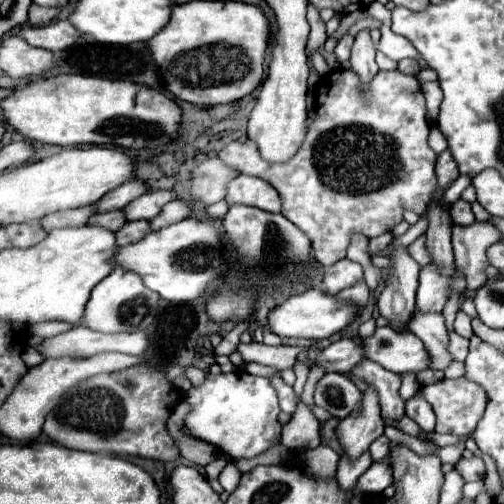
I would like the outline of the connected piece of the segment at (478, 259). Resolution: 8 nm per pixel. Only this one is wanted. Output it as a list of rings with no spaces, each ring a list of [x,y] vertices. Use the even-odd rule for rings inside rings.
[[[474,222],[471,226],[453,226],[452,247],[455,266],[467,278],[467,290],[477,290],[487,280],[487,248],[501,242],[501,232],[491,222]]]

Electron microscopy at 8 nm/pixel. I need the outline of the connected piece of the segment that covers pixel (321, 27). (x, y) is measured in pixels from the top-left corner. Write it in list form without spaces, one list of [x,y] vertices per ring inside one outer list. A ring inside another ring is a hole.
[[[313,6],[307,8],[307,22],[311,26],[311,34],[309,34],[309,42],[307,48],[309,50],[317,50],[319,46],[325,44],[327,34],[325,34],[325,24],[319,18],[319,10],[313,10]]]

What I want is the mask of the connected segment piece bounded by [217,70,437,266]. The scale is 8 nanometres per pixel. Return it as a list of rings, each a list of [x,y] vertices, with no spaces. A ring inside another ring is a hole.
[[[333,70],[323,76],[317,86],[317,116],[307,120],[305,140],[289,162],[273,164],[263,160],[253,140],[231,142],[217,154],[227,166],[237,168],[241,174],[259,176],[279,190],[283,202],[281,214],[309,236],[315,258],[323,266],[331,266],[333,262],[345,258],[353,232],[373,238],[397,226],[397,222],[403,220],[405,208],[417,214],[425,212],[433,194],[433,184],[437,182],[433,172],[437,154],[427,144],[429,122],[425,96],[421,94],[417,78],[401,74],[399,70],[381,70],[377,78],[373,78],[369,92],[371,100],[363,102],[357,90],[357,76],[351,70]]]

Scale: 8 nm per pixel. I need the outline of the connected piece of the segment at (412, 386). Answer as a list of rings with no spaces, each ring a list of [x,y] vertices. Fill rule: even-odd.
[[[405,374],[403,376],[403,384],[401,384],[401,390],[399,390],[399,396],[401,396],[401,400],[409,400],[409,398],[413,398],[415,394],[417,394],[417,390],[419,390],[419,382],[417,382],[417,376],[415,374]]]

